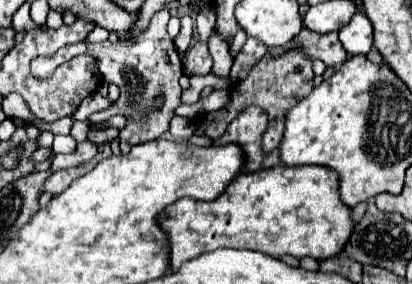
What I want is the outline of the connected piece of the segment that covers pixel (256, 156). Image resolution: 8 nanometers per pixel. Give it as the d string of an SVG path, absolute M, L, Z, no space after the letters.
M249 106L233 120L233 124L229 124L227 132L221 138L217 138L215 144L227 144L227 142L239 144L247 156L243 166L245 172L277 166L281 162L279 158L281 152L275 148L273 152L265 154L261 148L261 140L267 126L269 126L269 116L265 116L265 110Z

